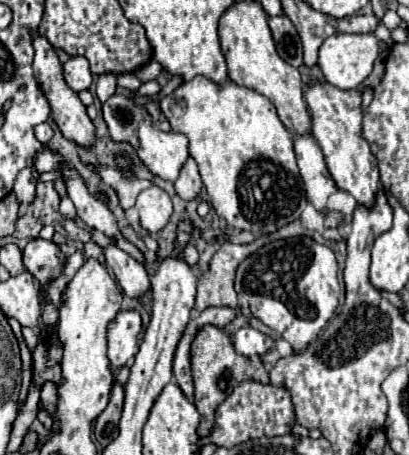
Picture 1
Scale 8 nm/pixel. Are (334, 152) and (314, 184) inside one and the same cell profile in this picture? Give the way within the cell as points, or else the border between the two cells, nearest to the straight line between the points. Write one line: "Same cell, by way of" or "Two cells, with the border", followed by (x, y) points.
Two cells, with the border (310, 131), (317, 139), (321, 150), (323, 150), (329, 174), (331, 174), (331, 178), (335, 181), (338, 189)

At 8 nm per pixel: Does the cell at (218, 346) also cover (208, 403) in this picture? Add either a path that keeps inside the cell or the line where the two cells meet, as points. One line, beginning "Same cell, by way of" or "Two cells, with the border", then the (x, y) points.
Same cell, by way of (218, 363), (212, 393)

